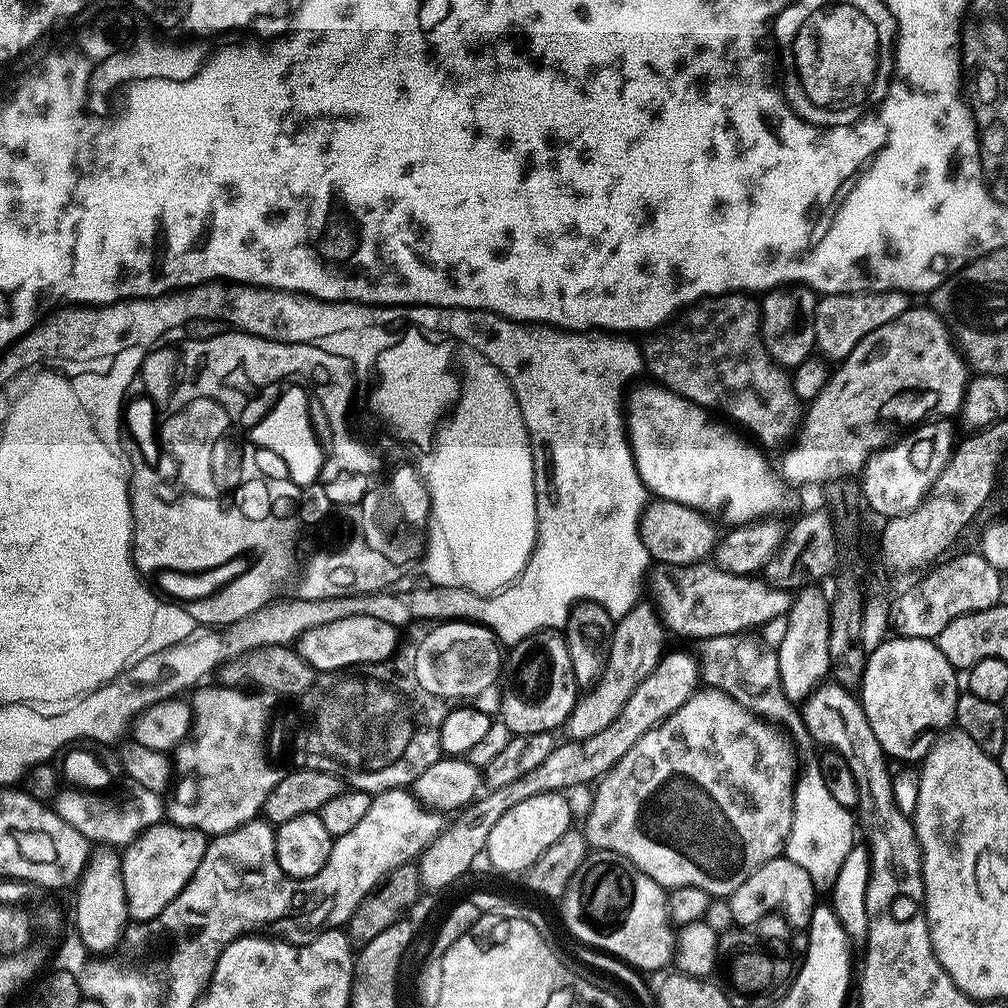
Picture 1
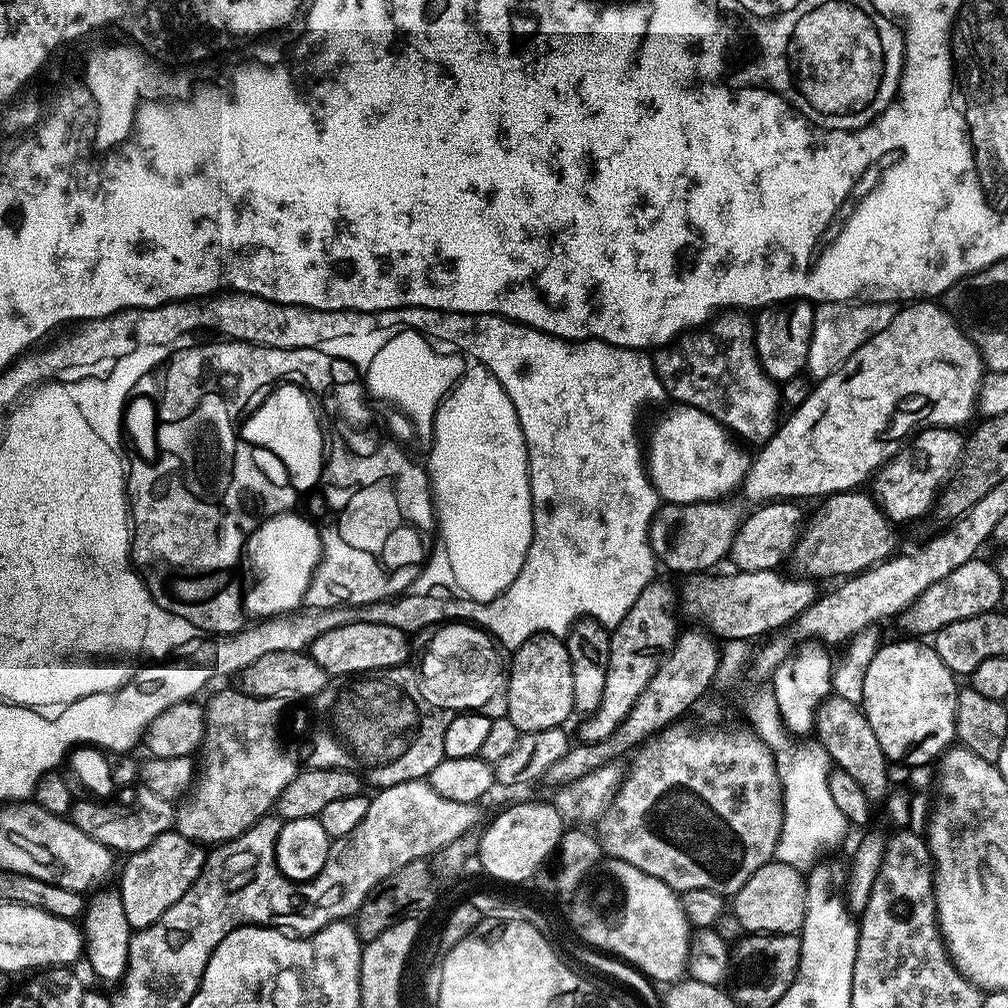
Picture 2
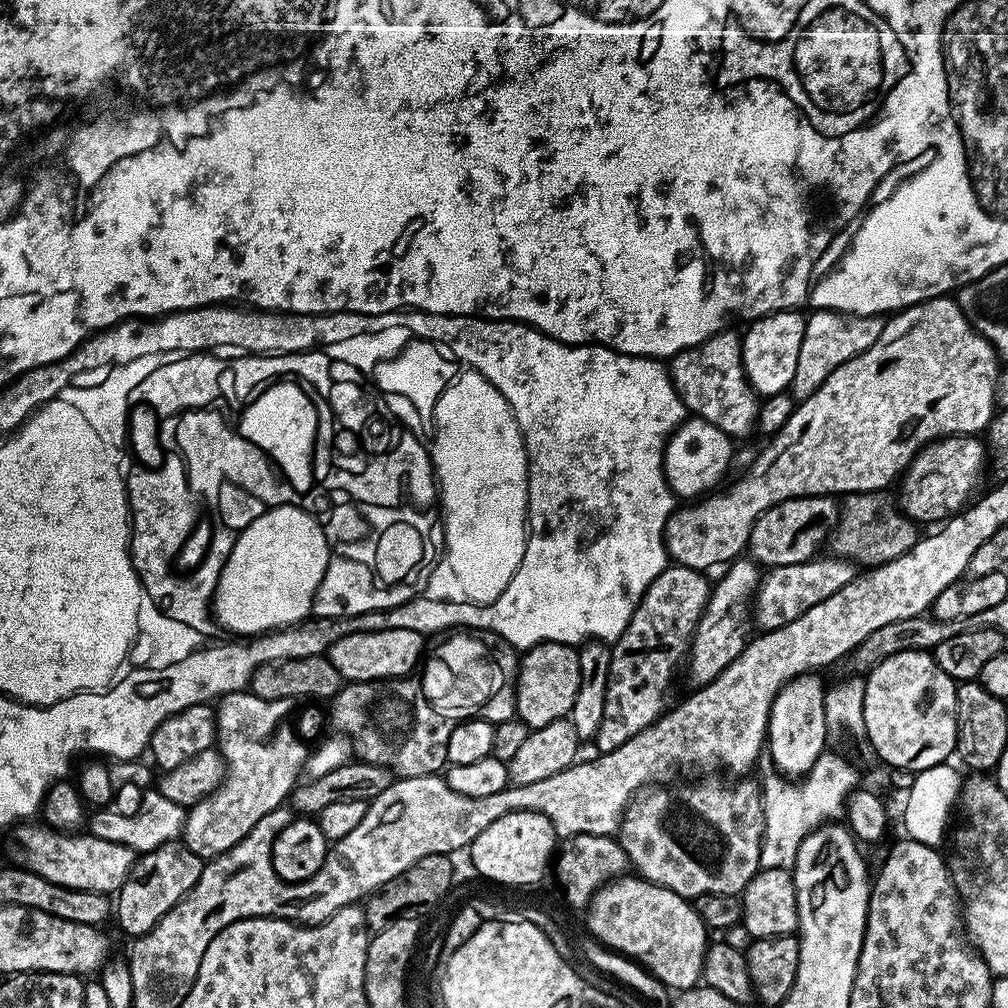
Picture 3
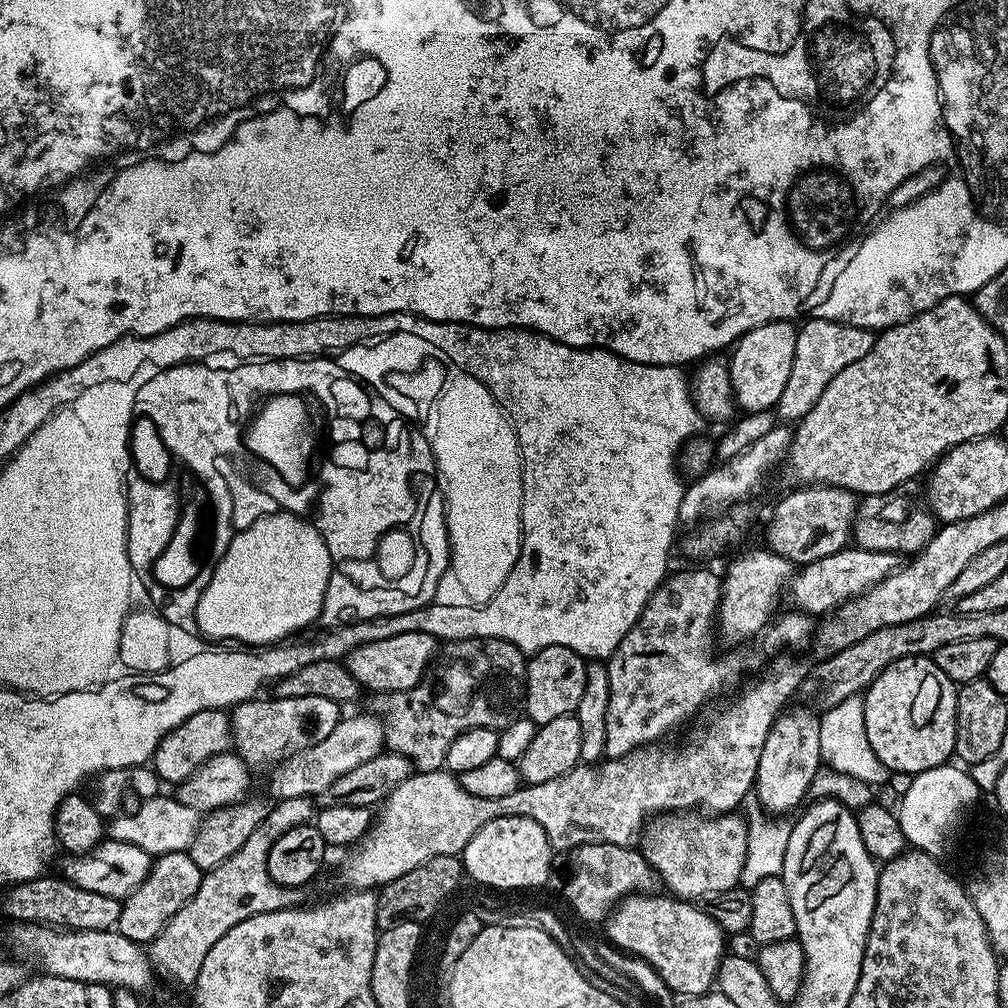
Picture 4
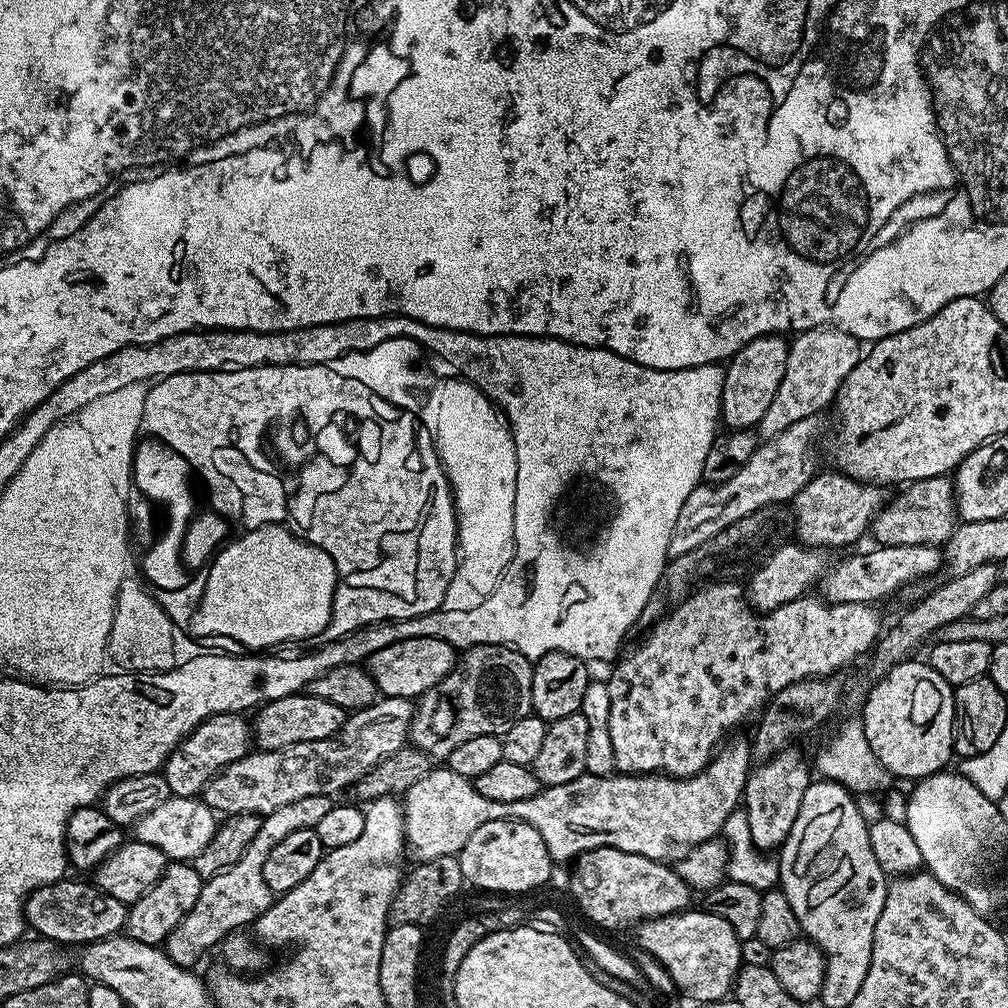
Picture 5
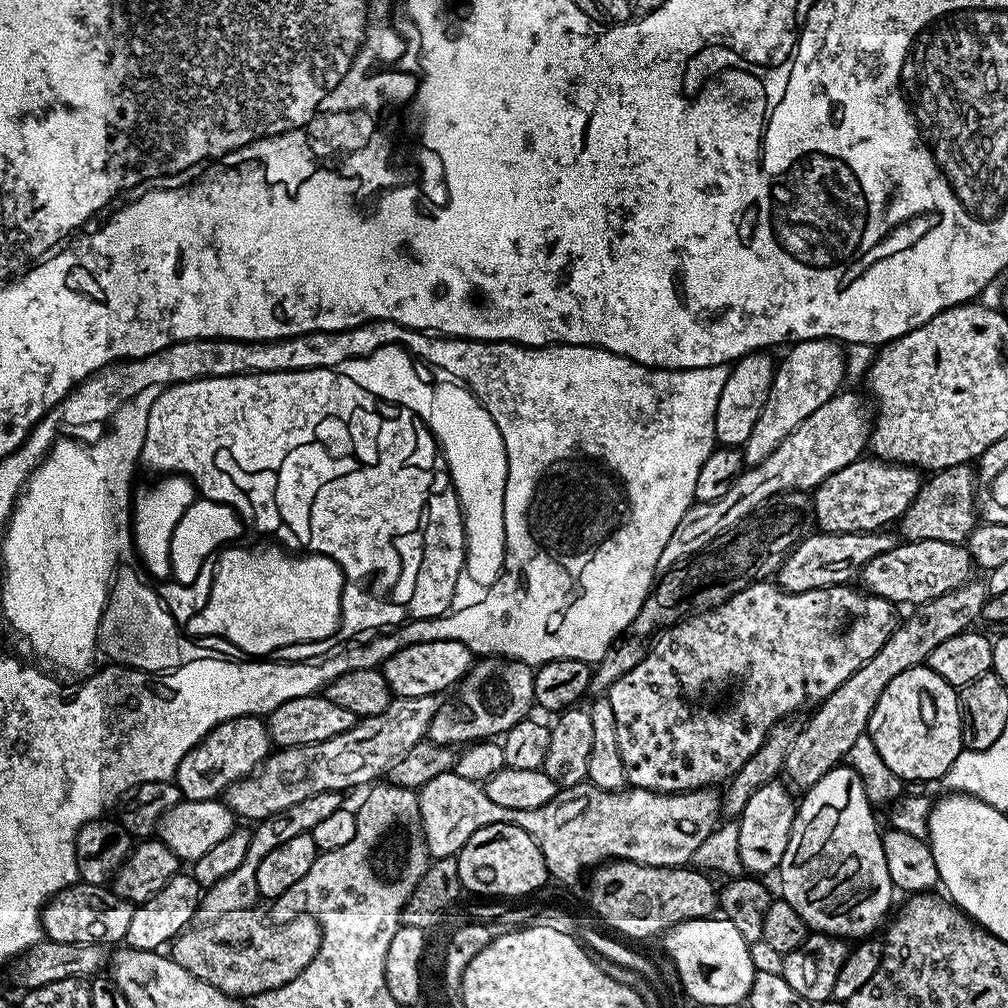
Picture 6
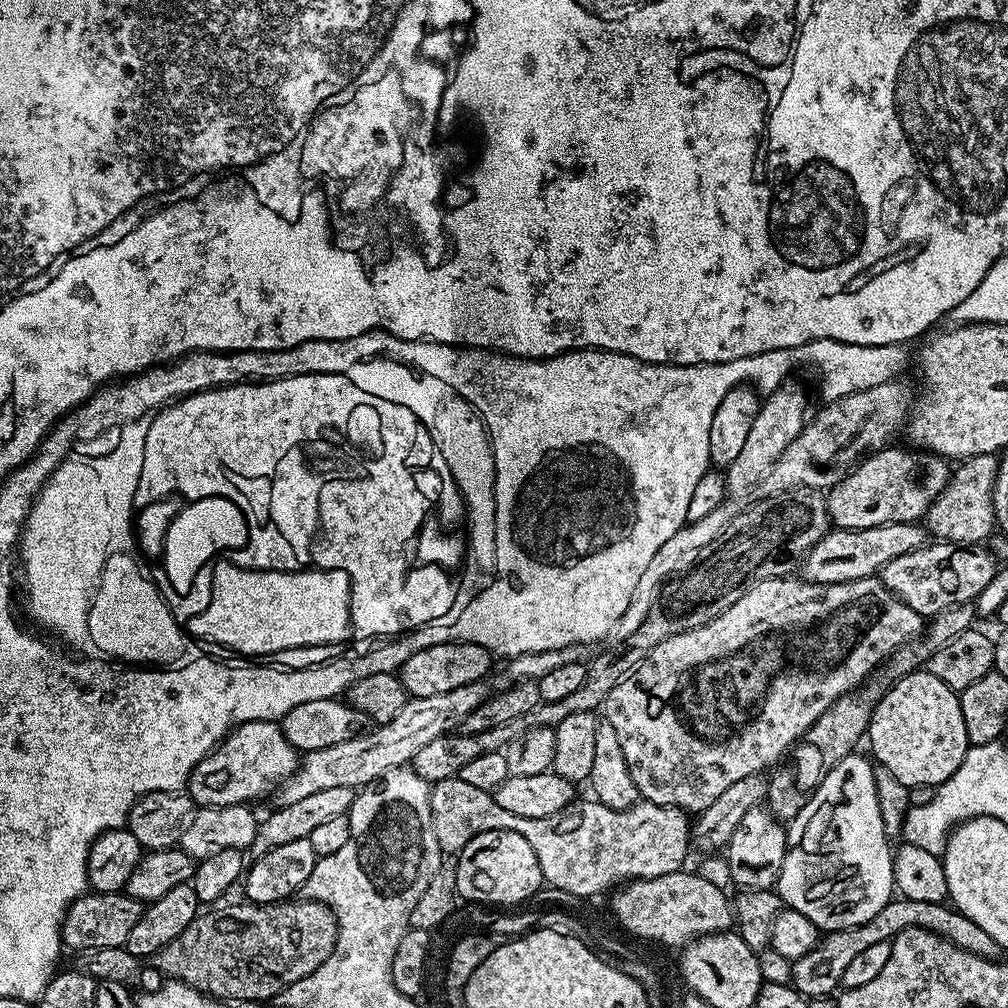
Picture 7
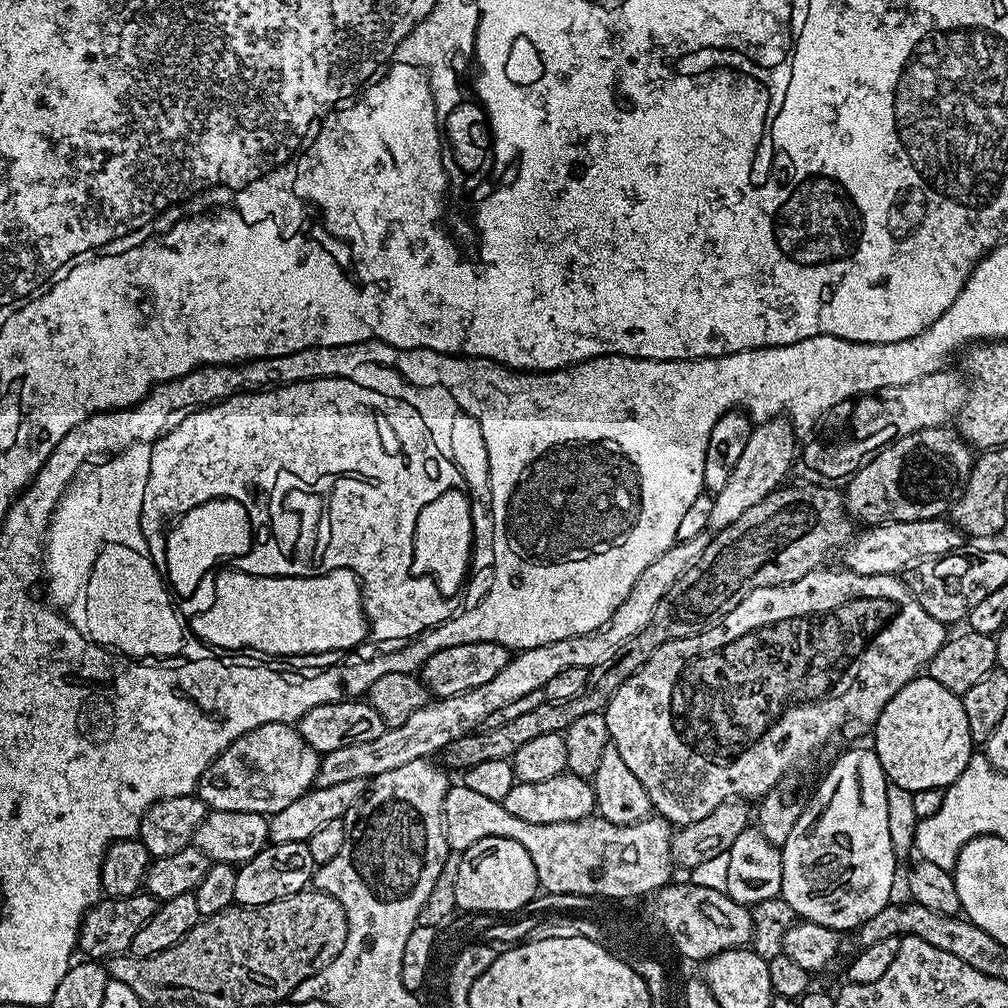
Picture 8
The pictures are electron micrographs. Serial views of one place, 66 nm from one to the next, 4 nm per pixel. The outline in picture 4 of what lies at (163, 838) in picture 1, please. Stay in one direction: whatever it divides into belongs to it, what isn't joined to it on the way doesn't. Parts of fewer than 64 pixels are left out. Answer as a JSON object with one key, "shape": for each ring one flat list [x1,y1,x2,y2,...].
{"shape":[[175,852,174,854,162,854,152,861,152,869,148,877,122,901,120,905,120,917,116,923,115,931,120,932,126,938,130,938,135,944,141,946,151,945,164,925,198,894,198,886,204,881,204,873,194,863,187,852]]}

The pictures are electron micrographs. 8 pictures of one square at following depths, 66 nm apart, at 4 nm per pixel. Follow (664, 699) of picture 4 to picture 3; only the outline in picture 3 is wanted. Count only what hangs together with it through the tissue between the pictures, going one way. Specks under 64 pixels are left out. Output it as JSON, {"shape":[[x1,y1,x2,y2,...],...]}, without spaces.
{"shape":[[669,563,650,582,638,602,626,630,611,645,610,674,606,686,604,717,594,741,597,753,618,750,634,734,646,730,669,707,672,675,687,657,704,607,708,605,710,580,699,568]]}

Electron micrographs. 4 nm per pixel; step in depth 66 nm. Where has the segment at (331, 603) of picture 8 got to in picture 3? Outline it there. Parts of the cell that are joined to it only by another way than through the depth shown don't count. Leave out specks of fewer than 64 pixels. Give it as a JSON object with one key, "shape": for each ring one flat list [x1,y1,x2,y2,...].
{"shape":[[272,512,256,513,246,530,232,536,231,548,220,563,216,584,212,584,210,625,220,627,224,634,251,638,265,632,299,625,309,619,315,592,323,582,331,557,331,541,316,540,316,556,304,552,308,544,292,536,292,524,280,528,272,520]]}

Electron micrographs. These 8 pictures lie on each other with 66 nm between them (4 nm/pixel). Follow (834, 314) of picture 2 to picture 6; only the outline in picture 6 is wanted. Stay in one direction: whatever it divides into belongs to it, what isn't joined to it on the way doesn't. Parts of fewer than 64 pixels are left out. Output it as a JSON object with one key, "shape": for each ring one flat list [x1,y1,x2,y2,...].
{"shape":[[801,340,793,343,787,349,784,361,775,365,772,373,772,385,770,386,770,398,766,398,766,406,762,406,762,414,758,414,758,422,754,422,754,430,750,438,742,446,745,465,760,464,771,454,790,433,794,431,818,406,830,402,830,398,841,391,843,380,846,380,846,352,837,341,834,340]]}

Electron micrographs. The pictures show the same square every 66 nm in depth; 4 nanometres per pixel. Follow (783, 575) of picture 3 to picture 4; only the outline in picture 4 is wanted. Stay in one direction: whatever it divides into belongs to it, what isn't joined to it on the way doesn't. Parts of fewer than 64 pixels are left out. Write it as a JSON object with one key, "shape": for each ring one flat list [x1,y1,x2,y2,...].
{"shape":[[855,546,843,548,838,550,838,554,830,554,826,558,818,558,814,562,803,565,793,575,786,589,786,600,792,603,793,609,813,618,823,617,839,609,846,601,878,586,878,582,882,582,890,573,896,571,898,567,896,560,898,556,894,552,874,552]]}

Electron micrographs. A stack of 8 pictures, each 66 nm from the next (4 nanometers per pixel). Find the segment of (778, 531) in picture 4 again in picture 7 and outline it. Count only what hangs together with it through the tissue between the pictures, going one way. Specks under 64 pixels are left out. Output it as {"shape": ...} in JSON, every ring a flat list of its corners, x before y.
{"shape":[[885,446,865,455,838,483,827,489,828,519,836,528,869,528,894,522,911,524,923,518,928,507,942,495,950,479,950,464,945,457,915,446,892,447]]}

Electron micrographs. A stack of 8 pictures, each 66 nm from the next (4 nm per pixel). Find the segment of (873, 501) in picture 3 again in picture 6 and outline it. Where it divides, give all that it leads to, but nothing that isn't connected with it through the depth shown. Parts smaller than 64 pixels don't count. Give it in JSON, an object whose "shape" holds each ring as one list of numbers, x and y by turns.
{"shape":[[971,463,959,464,953,468,939,469,921,485,920,493,914,498,906,514,898,521,899,535,905,541,929,540,930,542,950,542,963,545,978,523,978,509,976,506,976,474,977,469]]}

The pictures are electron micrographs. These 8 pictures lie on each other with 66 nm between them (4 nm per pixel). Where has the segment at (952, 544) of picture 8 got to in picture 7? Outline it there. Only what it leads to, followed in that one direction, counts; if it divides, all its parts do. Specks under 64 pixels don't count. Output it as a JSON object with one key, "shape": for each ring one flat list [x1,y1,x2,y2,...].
{"shape":[[894,522,869,528,836,528,808,551,802,565,802,576,805,581,814,584,837,584,867,576,875,577,886,566,886,562,894,562,894,558,902,558,902,554,910,554,925,547,925,544,925,529,916,522]]}

